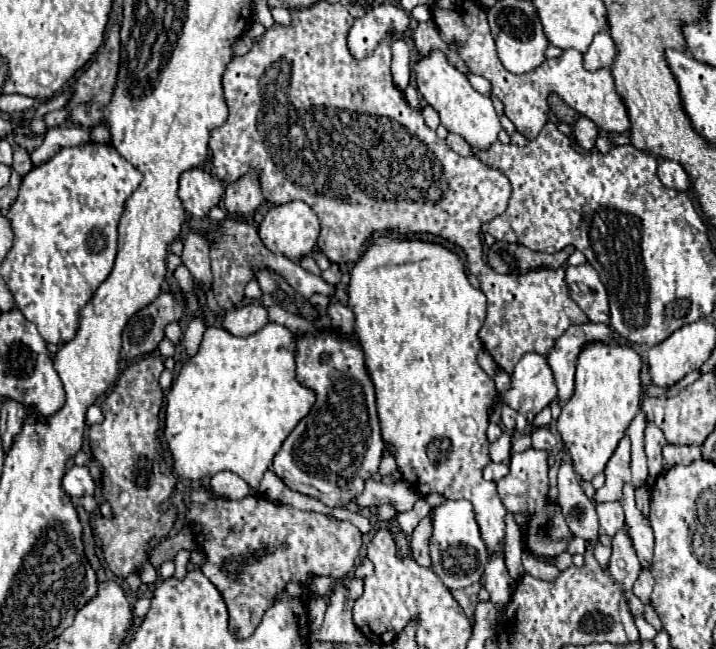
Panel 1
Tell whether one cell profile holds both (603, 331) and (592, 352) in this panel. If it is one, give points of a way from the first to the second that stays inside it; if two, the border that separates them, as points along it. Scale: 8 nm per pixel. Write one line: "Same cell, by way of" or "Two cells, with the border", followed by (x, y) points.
Two cells, with the border (562, 403), (569, 401), (574, 393), (576, 362), (581, 349), (587, 343), (592, 343), (593, 341), (614, 343), (618, 340)

